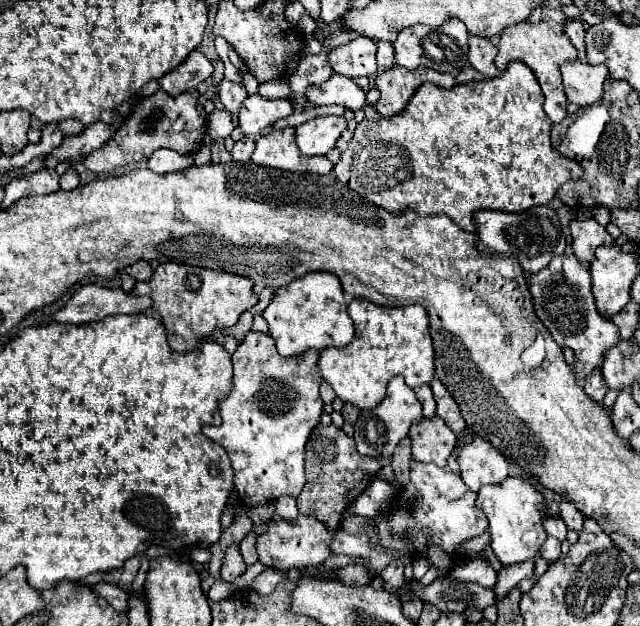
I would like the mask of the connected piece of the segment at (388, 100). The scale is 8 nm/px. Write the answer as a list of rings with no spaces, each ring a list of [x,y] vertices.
[[[390,67],[390,71],[384,71],[376,77],[376,87],[380,89],[380,101],[376,103],[376,109],[382,117],[390,117],[400,113],[406,103],[410,101],[410,97],[414,95],[416,87],[422,83],[434,83],[438,87],[454,87],[456,79],[448,73],[438,73],[434,69],[428,67],[420,67],[420,69],[404,69],[404,67]]]

